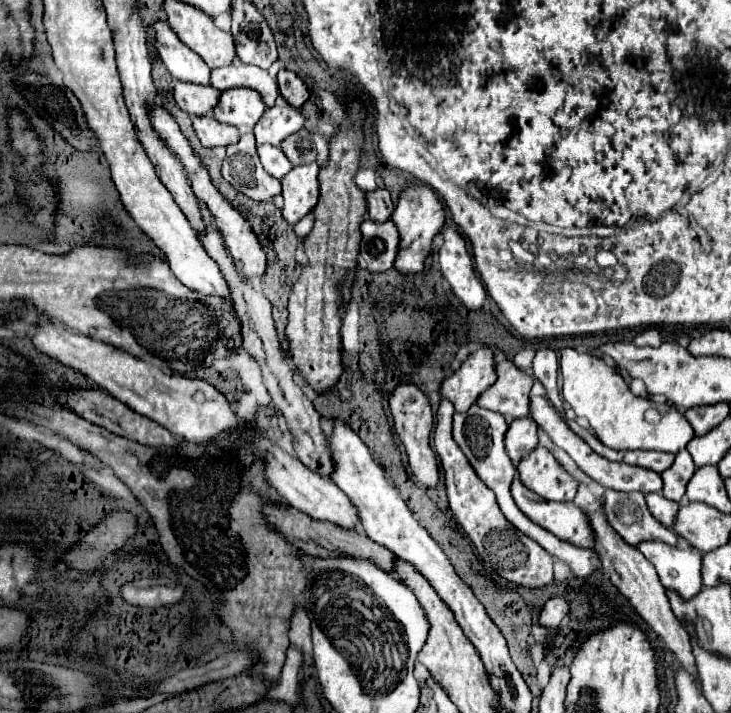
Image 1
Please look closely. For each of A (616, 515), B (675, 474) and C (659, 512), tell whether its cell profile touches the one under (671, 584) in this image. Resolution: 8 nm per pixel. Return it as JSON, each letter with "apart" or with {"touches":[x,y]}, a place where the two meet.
{"A":{"touches":[656,540]},"B":"apart","C":"apart"}

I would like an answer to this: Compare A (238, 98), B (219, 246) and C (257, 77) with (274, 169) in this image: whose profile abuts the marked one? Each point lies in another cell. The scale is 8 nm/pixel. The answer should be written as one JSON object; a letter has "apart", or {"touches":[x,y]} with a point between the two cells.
{"A":"apart","B":"apart","C":"apart"}

